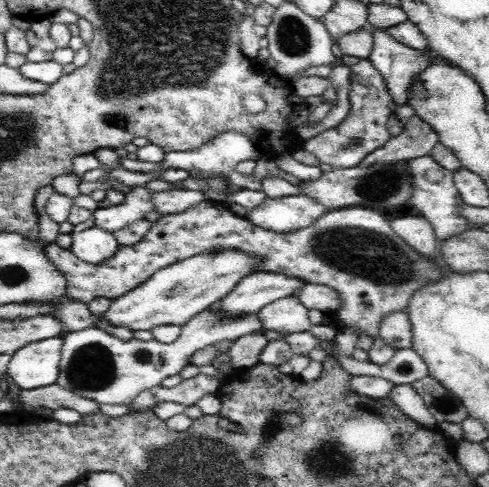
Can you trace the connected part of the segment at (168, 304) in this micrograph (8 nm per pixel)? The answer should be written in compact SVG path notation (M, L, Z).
M212 249L205 253L198 253L190 256L189 259L181 260L166 268L157 270L150 276L146 283L134 288L126 295L110 299L111 305L103 314L103 317L96 318L94 324L100 320L107 320L116 326L126 326L134 331L150 332L154 327L162 325L184 326L188 320L192 319L199 312L206 311L206 308L218 300L222 300L228 295L246 276L256 273L258 268L258 257L244 253L242 249Z

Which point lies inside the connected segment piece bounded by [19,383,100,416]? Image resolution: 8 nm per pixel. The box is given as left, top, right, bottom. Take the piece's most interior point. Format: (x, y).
(54, 396)

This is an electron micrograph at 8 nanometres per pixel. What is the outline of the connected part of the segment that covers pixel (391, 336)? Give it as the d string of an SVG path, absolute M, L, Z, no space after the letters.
M390 312L380 320L380 335L395 349L412 349L412 323L404 312Z

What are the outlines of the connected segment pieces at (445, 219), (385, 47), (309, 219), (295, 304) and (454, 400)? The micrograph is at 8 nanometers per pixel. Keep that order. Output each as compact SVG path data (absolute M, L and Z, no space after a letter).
M430 155L411 159L409 172L413 177L413 194L410 196L410 206L433 227L438 242L448 240L456 234L462 234L473 226L460 214L462 197L453 182L453 173L440 167Z
M375 28L371 30L373 33L373 47L368 59L385 80L387 91L391 100L394 101L395 111L398 106L408 104L408 90L410 90L410 84L412 84L414 76L422 74L430 66L435 53L428 48L410 48L408 45L394 40L394 37L390 36L390 33L386 29Z
M306 195L267 198L257 208L250 209L246 219L269 231L287 233L312 227L328 210Z
M292 295L266 304L260 312L256 313L256 317L260 319L262 328L266 330L290 334L309 330L311 324L308 311L300 299Z
M424 376L416 382L412 382L411 385L424 399L428 410L435 416L439 424L442 422L462 423L470 417L462 400L448 391L434 377Z

